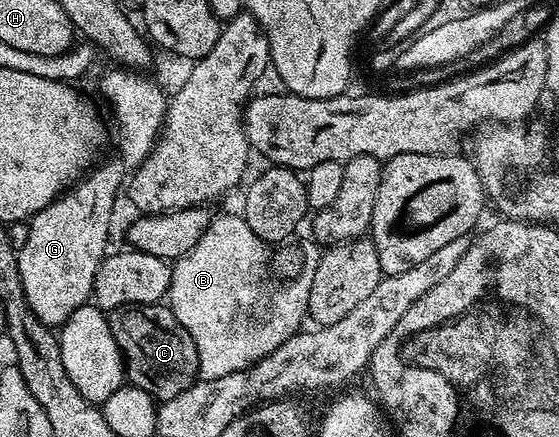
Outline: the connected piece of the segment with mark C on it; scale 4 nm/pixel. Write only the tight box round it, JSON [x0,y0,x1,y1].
[110,303,199,402]

